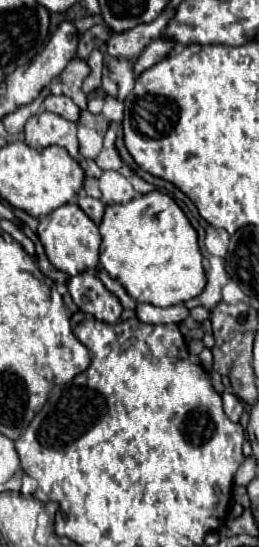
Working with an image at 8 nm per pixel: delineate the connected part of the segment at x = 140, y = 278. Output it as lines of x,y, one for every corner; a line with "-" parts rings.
158,190
138,194
126,204
106,206
100,222
100,262
136,302
174,306
196,298
206,286
198,234
180,206

